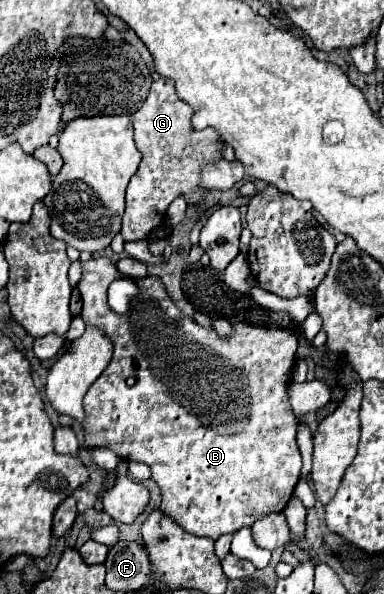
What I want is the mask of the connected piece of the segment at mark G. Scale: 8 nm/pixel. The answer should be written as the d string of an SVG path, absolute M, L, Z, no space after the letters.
M158 79L152 83L148 99L144 105L132 115L134 121L134 141L138 151L142 153L140 167L136 175L130 179L126 191L126 211L122 217L122 237L126 241L144 239L150 231L164 219L168 205L180 193L186 195L190 205L204 203L202 187L198 185L200 165L212 163L220 159L218 143L222 141L220 135L212 131L194 131L190 125L192 109L184 103L170 79Z

